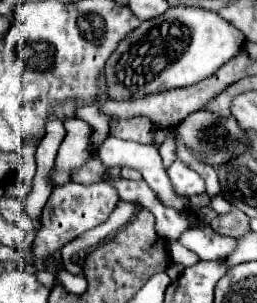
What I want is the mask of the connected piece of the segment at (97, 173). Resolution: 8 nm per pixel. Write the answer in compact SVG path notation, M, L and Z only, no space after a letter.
M91 148L91 158L87 160L87 164L83 168L79 168L73 176L75 182L79 184L93 184L93 182L99 182L101 180L101 174L105 172L105 166L99 162L95 150Z

